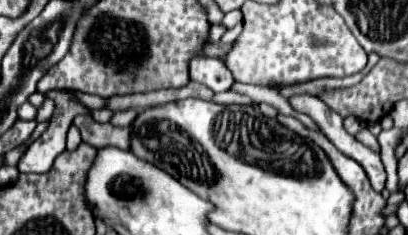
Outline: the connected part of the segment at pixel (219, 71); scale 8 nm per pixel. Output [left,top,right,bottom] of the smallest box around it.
[189,56,233,92]

